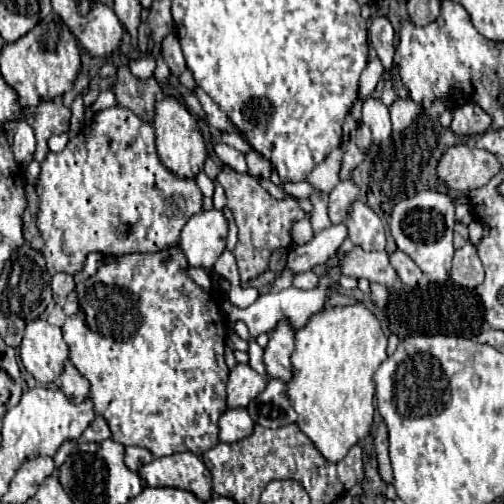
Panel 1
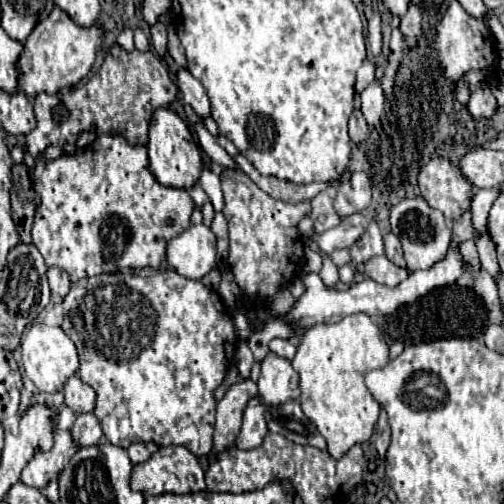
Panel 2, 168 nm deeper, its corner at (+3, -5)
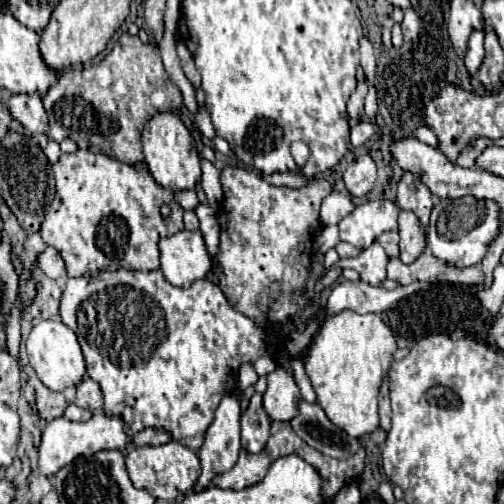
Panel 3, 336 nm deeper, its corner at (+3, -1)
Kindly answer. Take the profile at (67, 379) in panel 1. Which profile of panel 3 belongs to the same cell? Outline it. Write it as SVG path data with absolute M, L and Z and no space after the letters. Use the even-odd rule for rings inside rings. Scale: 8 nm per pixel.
M84 376L82 382L78 384L74 404L80 406L80 408L86 408L86 410L92 410L92 412L102 408L102 404L104 404L102 402L102 390L90 376Z

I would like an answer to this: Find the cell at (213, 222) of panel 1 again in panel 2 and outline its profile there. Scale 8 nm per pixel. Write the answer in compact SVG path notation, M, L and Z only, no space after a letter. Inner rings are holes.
M204 224L190 226L166 246L166 266L190 280L202 280L216 266L216 236Z

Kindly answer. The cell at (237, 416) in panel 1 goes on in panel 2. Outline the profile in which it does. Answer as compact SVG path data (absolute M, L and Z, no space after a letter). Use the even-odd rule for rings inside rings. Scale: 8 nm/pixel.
M252 398L244 410L244 420L242 420L242 430L236 438L236 448L240 450L252 450L258 448L268 434L268 426L264 420L266 406L262 404L260 398Z

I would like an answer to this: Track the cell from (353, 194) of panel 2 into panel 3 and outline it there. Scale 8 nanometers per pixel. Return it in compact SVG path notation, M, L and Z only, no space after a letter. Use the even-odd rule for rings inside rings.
M366 150L344 172L344 184L354 198L364 198L372 192L376 184L376 164Z

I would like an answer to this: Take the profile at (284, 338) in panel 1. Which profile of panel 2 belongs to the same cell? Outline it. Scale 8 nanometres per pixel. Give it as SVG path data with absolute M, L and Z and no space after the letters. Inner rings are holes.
M268 354L262 362L258 392L268 406L282 406L290 400L298 400L300 382L292 364L276 354Z

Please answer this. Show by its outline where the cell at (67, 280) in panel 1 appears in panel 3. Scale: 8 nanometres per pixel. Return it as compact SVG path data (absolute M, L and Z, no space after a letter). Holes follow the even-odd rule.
M50 246L40 254L38 266L40 266L40 270L42 270L48 278L52 278L52 280L66 278L66 266L64 266L64 262L62 262L62 256L58 254L58 250L54 250L54 248L50 248Z

